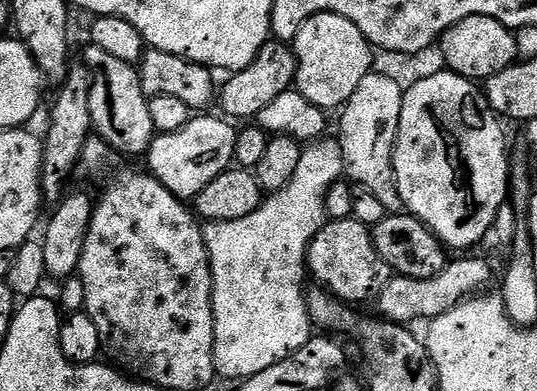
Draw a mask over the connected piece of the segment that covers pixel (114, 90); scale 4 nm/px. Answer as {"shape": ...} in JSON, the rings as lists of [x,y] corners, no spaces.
{"shape":[[[89,46],[83,53],[91,74],[91,122],[93,132],[109,145],[114,153],[144,157],[153,145],[154,131],[149,109],[149,97],[143,94],[136,67],[119,62],[107,50]]]}

